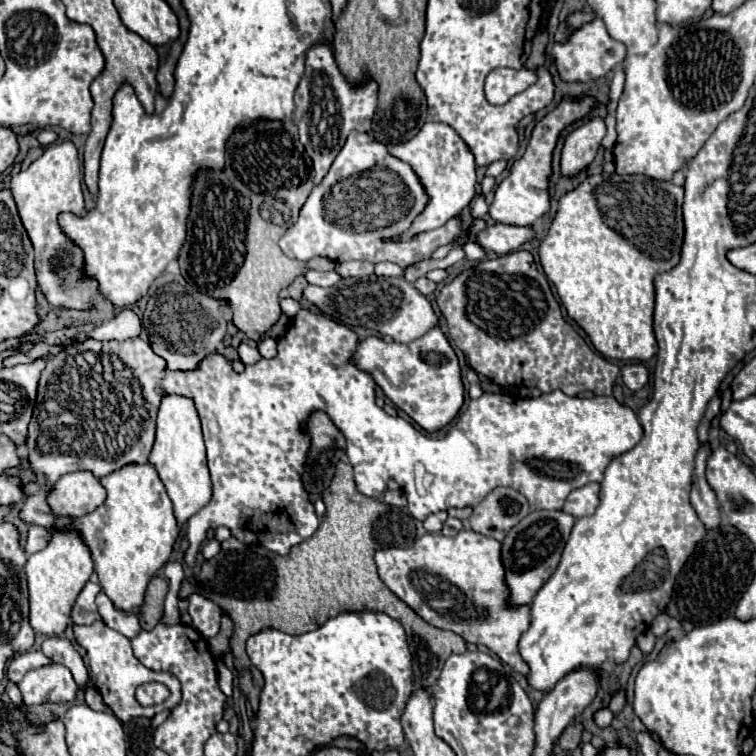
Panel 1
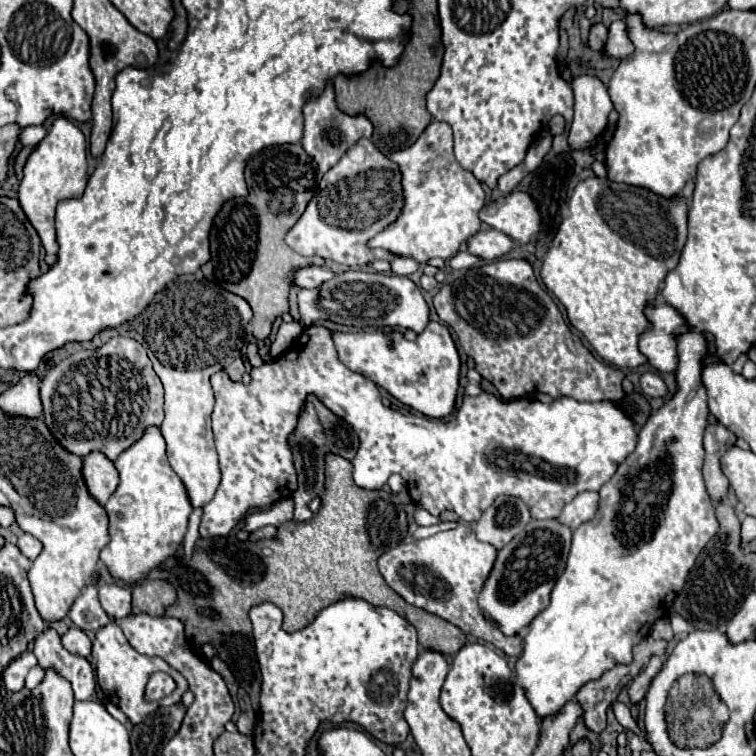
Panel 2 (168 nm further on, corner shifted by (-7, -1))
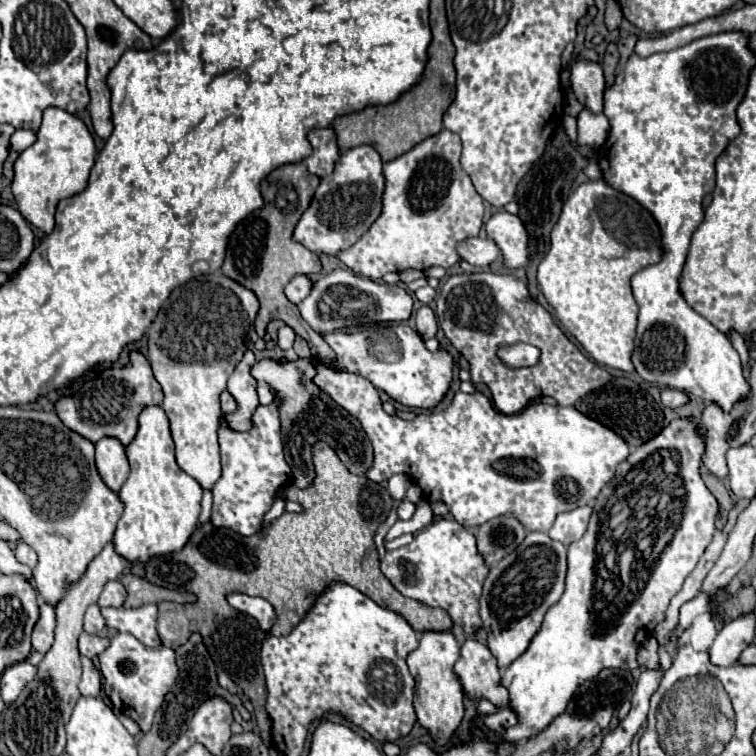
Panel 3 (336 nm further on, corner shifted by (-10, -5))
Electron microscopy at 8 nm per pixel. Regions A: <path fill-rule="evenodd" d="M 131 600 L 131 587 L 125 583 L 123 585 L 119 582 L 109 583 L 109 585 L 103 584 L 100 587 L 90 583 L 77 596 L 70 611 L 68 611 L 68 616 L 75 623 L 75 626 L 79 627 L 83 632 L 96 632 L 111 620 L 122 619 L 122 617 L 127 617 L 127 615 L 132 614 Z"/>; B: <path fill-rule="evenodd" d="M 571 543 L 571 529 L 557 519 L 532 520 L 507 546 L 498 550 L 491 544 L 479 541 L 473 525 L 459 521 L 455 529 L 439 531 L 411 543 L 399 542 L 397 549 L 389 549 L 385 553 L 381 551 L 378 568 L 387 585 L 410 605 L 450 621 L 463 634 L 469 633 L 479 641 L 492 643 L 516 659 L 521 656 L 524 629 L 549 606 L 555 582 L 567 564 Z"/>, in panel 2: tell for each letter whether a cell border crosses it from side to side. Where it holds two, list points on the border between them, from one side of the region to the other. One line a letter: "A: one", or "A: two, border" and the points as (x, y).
A: two, border (98, 587), (97, 598), (99, 604), (112, 619)
B: two, border (498, 550), (478, 594), (477, 606), (506, 636), (521, 636)

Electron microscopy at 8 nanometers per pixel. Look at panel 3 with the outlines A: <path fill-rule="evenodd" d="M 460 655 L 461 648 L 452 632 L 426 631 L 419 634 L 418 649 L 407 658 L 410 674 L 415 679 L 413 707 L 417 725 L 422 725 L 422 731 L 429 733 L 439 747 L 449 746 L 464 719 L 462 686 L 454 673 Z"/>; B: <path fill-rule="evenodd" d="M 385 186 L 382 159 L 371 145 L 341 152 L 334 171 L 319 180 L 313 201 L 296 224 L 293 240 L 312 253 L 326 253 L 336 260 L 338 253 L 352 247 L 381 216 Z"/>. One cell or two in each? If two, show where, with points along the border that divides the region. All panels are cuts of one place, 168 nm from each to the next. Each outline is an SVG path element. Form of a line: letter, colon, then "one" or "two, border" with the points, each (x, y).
A: one
B: one

